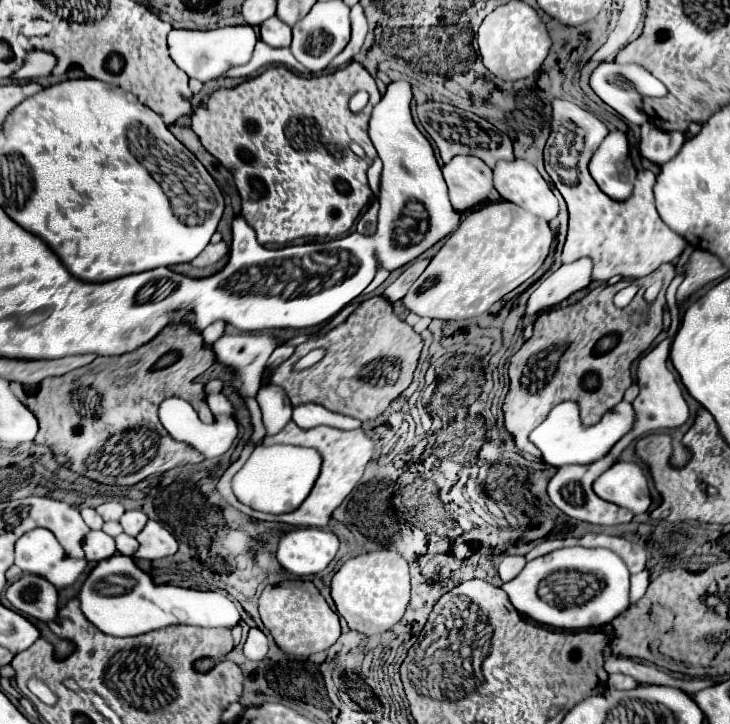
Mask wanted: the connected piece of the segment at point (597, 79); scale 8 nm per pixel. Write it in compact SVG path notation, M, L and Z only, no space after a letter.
M602 62L592 78L590 78L590 86L594 88L594 92L608 104L612 106L624 120L632 122L632 124L644 124L648 120L648 116L642 112L642 100L644 96L666 96L666 88L664 84L654 78L644 66L640 64L618 64L618 62Z

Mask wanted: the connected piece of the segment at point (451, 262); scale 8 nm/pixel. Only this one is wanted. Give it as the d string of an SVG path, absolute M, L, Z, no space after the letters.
M508 200L492 202L478 210L468 212L462 224L458 226L458 230L450 234L446 244L430 260L428 268L422 272L422 276L412 284L408 294L402 298L404 306L418 316L440 318L440 320L464 320L464 318L474 318L484 314L494 302L498 302L508 292L518 288L542 266L554 240L554 234L548 225L550 221Z

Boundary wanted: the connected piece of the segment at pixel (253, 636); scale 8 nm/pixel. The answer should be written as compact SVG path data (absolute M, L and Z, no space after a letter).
M250 628L248 638L244 642L244 654L246 654L246 658L250 658L250 660L262 660L266 656L266 652L268 652L268 640L266 640L264 632L258 630L258 628Z

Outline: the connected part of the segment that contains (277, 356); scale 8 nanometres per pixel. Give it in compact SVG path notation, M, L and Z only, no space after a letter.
M280 344L273 352L273 355L269 358L269 361L266 366L266 372L272 372L274 368L276 368L282 362L287 360L294 353L294 350L295 347L293 346Z

